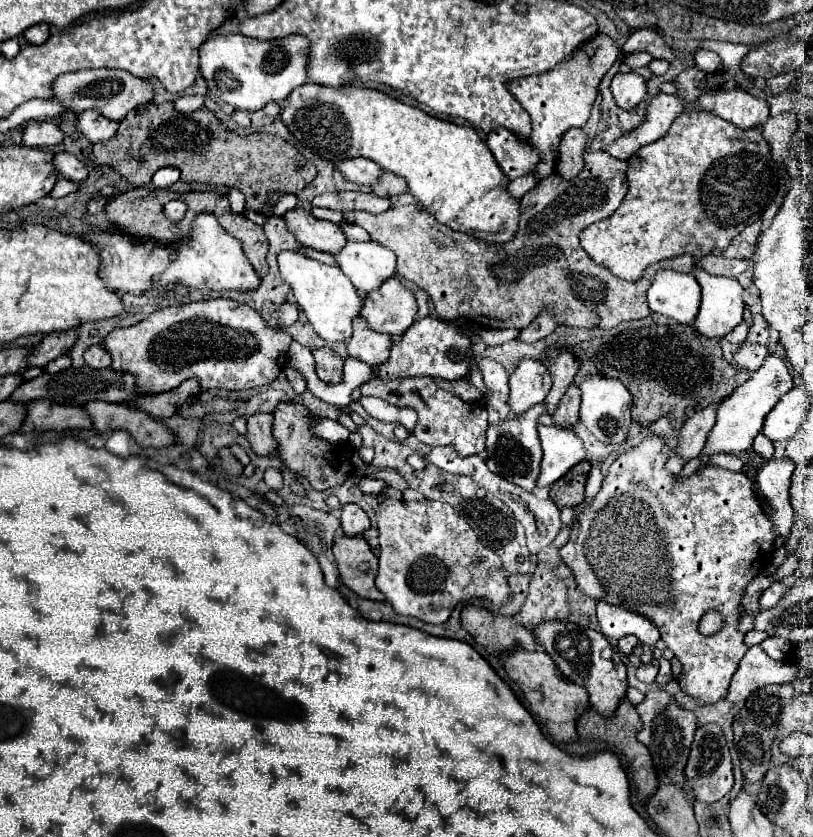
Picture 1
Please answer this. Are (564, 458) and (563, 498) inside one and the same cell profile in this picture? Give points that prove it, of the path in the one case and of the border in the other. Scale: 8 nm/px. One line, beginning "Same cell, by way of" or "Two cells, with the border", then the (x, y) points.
Two cells, with the border (551, 486), (556, 481), (559, 481), (560, 477), (563, 477), (574, 465), (585, 460)

